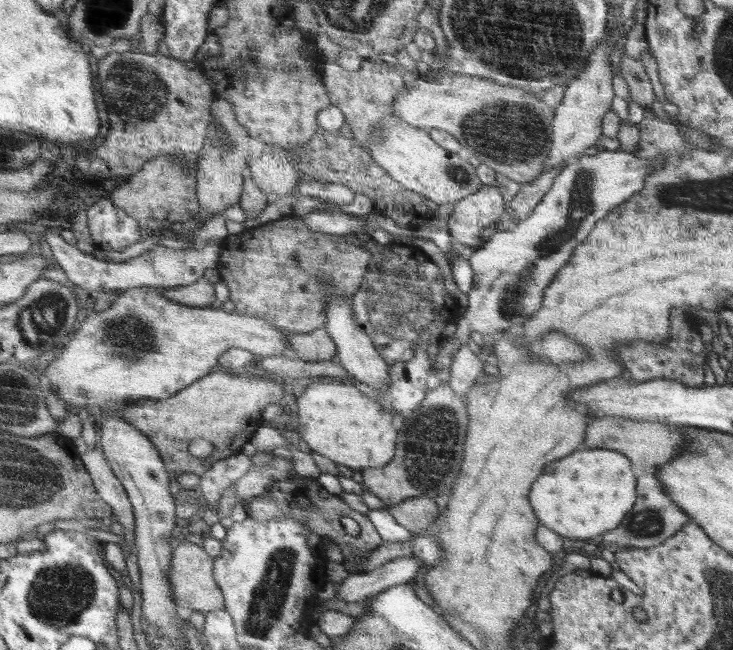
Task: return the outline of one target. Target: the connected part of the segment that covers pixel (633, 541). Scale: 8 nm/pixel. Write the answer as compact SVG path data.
M657 471L653 475L640 477L638 493L638 499L632 507L632 516L628 516L628 520L624 520L620 528L616 527L614 531L602 534L602 546L606 550L615 553L633 548L647 549L662 544L669 536L676 534L678 529L692 521L682 508L667 496L664 485L658 481Z

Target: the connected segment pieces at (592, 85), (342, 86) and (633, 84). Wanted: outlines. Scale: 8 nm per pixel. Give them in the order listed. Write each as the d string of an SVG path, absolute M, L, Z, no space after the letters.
M604 38L604 43L599 44L592 53L584 70L570 84L567 84L560 105L554 108L554 134L544 171L550 171L560 165L566 166L574 159L582 158L582 150L594 145L596 138L602 134L604 116L610 110L610 102L614 98L612 70L610 70L612 60L606 48L608 48L608 42Z
M364 58L360 65L361 69L355 71L342 68L332 60L327 60L324 66L324 83L327 92L330 94L331 106L336 107L336 109L342 112L345 120L350 125L355 140L359 141L359 144L369 144L369 138L371 138L373 132L379 132L383 143L370 143L367 148L370 148L371 159L382 167L394 182L422 194L438 205L447 202L458 202L467 198L467 196L474 195L482 187L480 180L474 174L474 168L466 160L462 160L458 153L448 152L448 149L445 149L443 145L432 140L427 130L414 128L406 121L392 116L392 108L395 107L396 97L399 96L404 88L404 80L398 74L399 70L394 69L394 67L385 62L379 65L375 63L375 58Z
M624 51L624 57L618 68L618 76L622 77L628 86L632 101L637 104L648 107L650 102L654 102L654 92L652 92L652 84L644 72L644 66L640 64L640 59L628 57Z

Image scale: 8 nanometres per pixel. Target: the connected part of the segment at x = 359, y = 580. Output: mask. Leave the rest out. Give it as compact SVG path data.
M414 555L391 560L374 571L347 574L345 579L338 583L336 598L346 602L365 600L370 595L382 594L386 589L410 583L422 570L425 564Z

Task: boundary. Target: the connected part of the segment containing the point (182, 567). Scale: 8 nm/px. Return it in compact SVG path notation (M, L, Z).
M188 541L175 548L171 583L175 585L176 604L200 610L205 614L227 608L227 598L215 577L215 564L216 557L210 556L198 543Z

